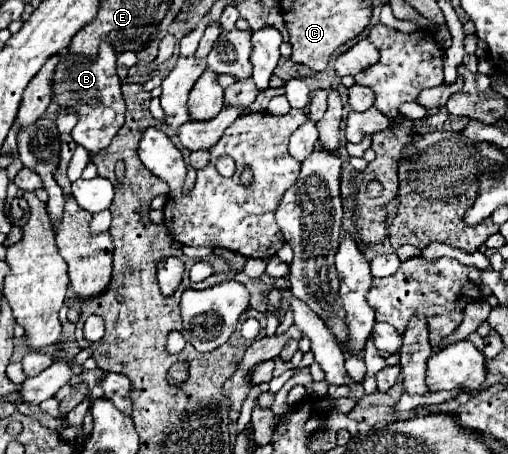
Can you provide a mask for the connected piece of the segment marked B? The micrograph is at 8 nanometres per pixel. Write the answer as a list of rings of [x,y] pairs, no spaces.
[[[103,40],[95,58],[83,58],[73,52],[61,52],[57,54],[57,58],[59,62],[55,66],[55,76],[51,84],[53,100],[59,104],[59,110],[75,110],[79,122],[73,128],[71,136],[79,146],[95,154],[101,148],[107,148],[115,132],[125,122],[125,102],[121,98],[121,82],[115,72],[117,52],[107,40]]]

